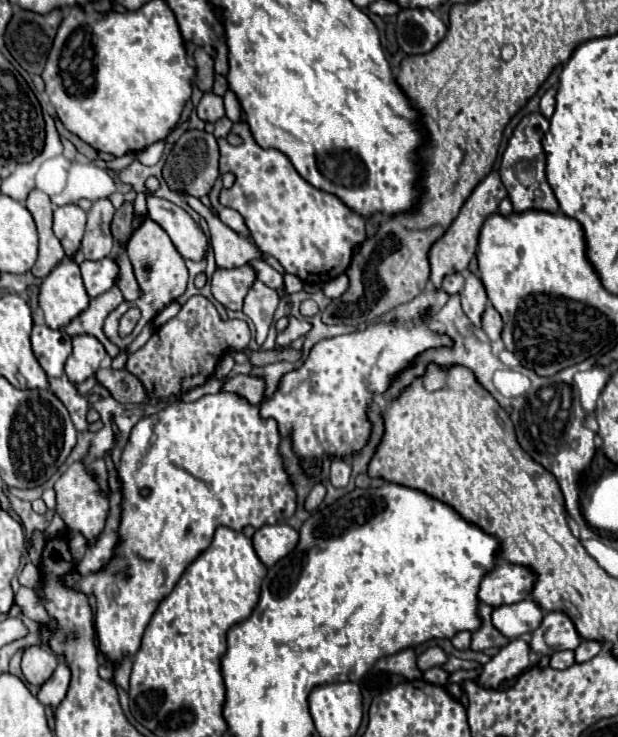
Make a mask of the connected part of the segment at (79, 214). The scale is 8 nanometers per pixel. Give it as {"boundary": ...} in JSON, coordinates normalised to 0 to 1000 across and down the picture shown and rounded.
{"boundary":[[[125,278],[92,281],[86,289],[86,313],[95,322],[108,349],[121,349],[138,313],[138,286]]]}

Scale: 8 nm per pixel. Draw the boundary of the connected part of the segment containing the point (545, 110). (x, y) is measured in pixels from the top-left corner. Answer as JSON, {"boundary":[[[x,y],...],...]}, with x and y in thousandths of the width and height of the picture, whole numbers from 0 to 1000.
{"boundary":[[[895,118],[882,123],[882,129],[875,132],[872,145],[875,145],[875,153],[879,153],[885,161],[895,156],[895,148],[898,148],[898,121],[895,121]]]}

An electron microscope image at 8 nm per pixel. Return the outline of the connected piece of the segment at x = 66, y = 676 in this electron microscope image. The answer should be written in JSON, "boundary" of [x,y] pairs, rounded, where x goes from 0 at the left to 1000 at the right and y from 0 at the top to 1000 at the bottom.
{"boundary":[[[95,900],[95,905],[86,913],[86,919],[73,929],[66,929],[66,938],[63,938],[60,948],[70,957],[83,957],[89,962],[102,951],[102,946],[108,943],[112,924],[115,924],[115,908],[112,908],[112,902],[108,900]]]}

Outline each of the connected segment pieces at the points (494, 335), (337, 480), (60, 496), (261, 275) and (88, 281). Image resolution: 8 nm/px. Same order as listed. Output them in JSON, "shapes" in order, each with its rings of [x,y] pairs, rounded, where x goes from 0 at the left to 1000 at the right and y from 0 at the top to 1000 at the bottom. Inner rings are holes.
{"shapes":[[[[788,411],[788,419],[782,422],[782,430],[778,430],[778,446],[785,449],[785,455],[791,457],[791,463],[804,463],[811,457],[811,449],[814,449],[814,433],[811,427],[804,425],[804,419]]],[[[542,623],[536,628],[536,639],[532,639],[532,653],[539,661],[558,661],[565,655],[565,647],[568,647],[568,631],[552,626],[552,623]]],[[[134,628],[115,631],[99,650],[89,655],[89,669],[92,669],[92,696],[102,701],[105,712],[115,720],[128,720],[141,729],[144,737],[157,731],[157,726],[167,720],[170,701],[173,701],[173,677],[160,669],[160,658],[150,647],[144,647],[141,636]]],[[[406,354],[406,360],[409,360],[413,370],[416,370],[416,379],[426,381],[432,389],[448,392],[451,387],[458,387],[458,373],[451,379],[451,370],[435,357],[429,357],[429,354]]],[[[180,349],[160,354],[134,354],[131,373],[138,381],[141,400],[157,403],[186,387],[186,379],[193,373],[193,360]]]]}

